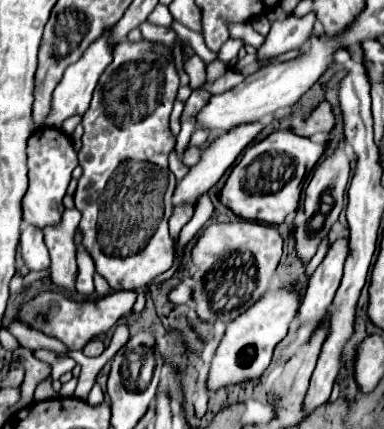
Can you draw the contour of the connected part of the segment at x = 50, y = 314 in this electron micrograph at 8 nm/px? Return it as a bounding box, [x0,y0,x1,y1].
[16,290,136,350]

